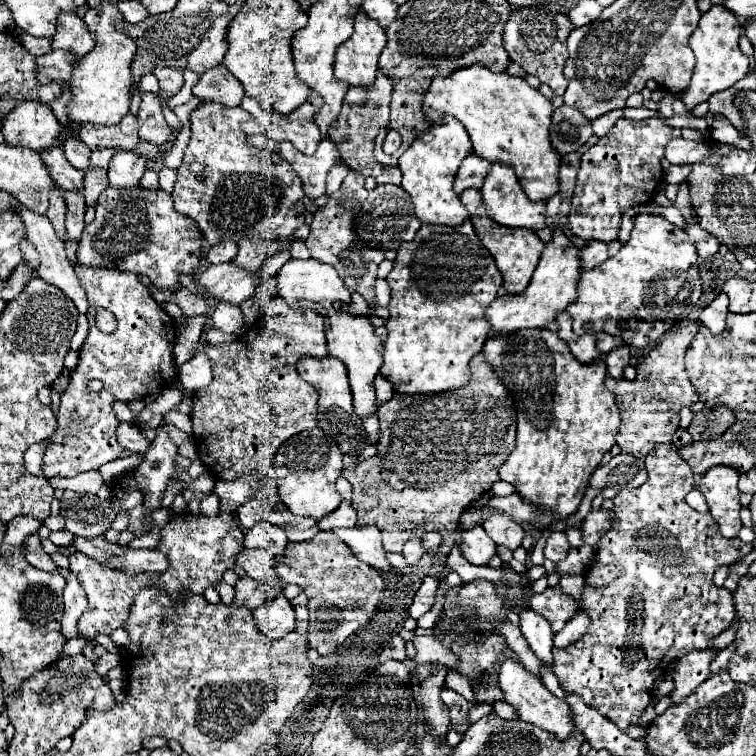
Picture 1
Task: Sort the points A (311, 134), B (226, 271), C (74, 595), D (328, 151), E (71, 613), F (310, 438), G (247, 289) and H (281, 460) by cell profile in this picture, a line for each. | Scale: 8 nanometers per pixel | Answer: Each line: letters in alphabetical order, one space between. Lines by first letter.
A
B G
C E
D
F H

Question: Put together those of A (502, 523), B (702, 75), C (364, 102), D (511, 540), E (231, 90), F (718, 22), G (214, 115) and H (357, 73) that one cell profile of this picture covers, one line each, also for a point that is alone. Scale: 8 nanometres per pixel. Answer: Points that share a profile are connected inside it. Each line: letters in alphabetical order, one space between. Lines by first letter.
A D
B F
C
E
G
H

